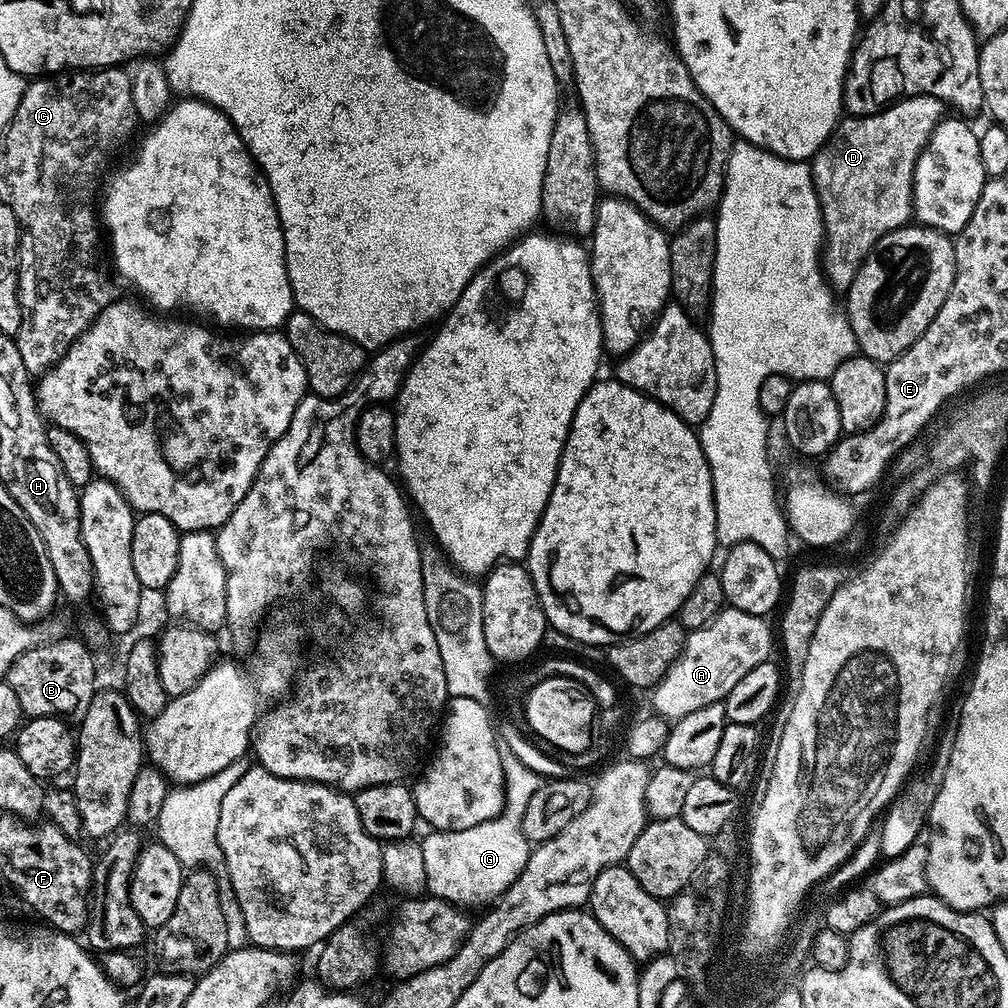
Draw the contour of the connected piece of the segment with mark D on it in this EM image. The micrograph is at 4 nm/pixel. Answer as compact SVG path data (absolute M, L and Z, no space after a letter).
M905 96L903 100L898 100L869 116L849 115L841 119L831 138L812 157L810 161L812 181L816 187L824 219L822 271L837 293L847 293L862 262L887 232L905 227L913 219L914 166L930 134L934 134L934 130L945 116L946 105L943 100L933 96Z

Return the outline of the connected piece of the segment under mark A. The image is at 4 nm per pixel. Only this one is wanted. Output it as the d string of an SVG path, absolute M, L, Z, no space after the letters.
M726 606L713 620L706 622L706 626L691 629L685 635L680 656L651 689L651 711L675 722L690 714L690 710L721 703L744 675L750 674L754 666L766 662L773 655L774 628L768 622L763 616Z

